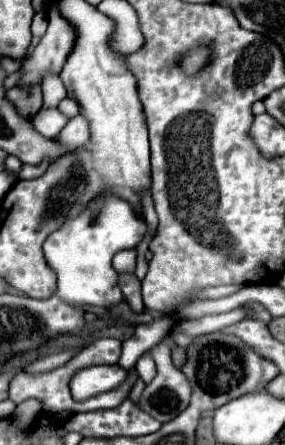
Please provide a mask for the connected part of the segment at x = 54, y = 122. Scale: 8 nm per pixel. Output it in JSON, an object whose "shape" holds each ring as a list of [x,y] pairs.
{"shape":[[[42,109],[32,117],[32,127],[44,137],[56,137],[56,131],[60,131],[66,121],[68,119],[58,109]]]}

